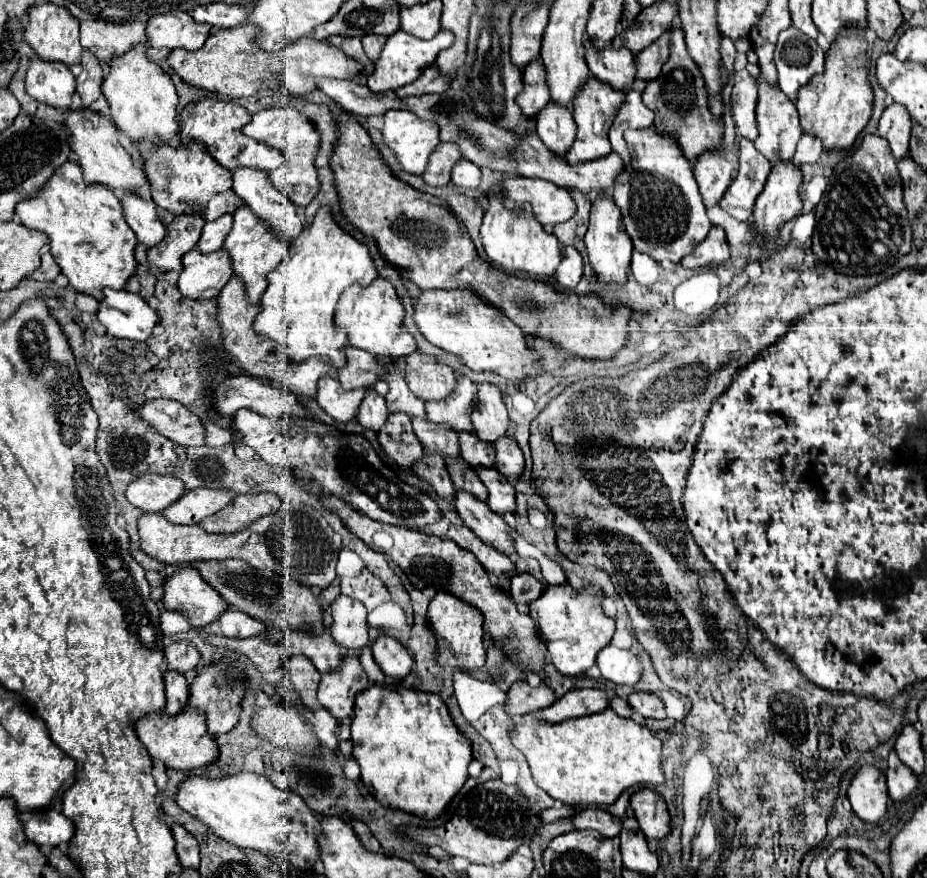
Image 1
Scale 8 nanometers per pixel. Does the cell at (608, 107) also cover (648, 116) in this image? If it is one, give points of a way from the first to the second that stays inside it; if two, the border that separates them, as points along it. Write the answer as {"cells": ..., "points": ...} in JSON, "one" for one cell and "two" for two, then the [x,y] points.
{"cells":"two","points":[[613,150],[609,140],[609,130],[620,107],[626,102],[627,92]]}

